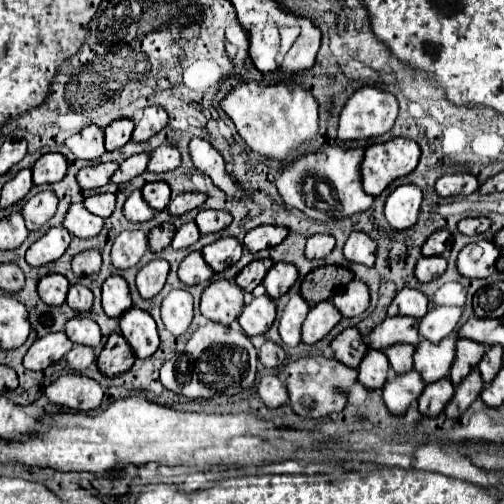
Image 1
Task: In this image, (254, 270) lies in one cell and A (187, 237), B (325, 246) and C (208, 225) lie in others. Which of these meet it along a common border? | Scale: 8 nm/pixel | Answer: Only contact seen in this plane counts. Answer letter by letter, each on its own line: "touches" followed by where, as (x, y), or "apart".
A: apart
B: apart
C: apart

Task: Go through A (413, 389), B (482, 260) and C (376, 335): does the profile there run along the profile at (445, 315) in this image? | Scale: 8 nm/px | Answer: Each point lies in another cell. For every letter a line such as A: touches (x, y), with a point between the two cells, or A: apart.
A: apart
B: apart
C: touches (418, 329)

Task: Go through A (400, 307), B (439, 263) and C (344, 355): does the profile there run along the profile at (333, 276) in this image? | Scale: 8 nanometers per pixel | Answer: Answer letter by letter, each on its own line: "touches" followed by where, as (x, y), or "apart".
A: apart
B: apart
C: apart

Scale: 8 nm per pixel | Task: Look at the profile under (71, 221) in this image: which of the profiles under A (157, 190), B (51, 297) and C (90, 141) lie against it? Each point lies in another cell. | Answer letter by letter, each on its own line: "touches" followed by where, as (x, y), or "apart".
A: apart
B: apart
C: apart

